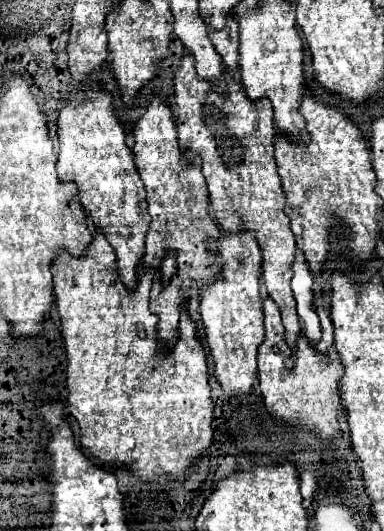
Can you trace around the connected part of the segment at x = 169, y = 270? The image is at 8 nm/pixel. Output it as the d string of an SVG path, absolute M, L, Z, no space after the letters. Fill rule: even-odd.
M168 252L168 256L162 260L162 272L164 272L164 282L170 282L170 278L176 274L176 252Z

